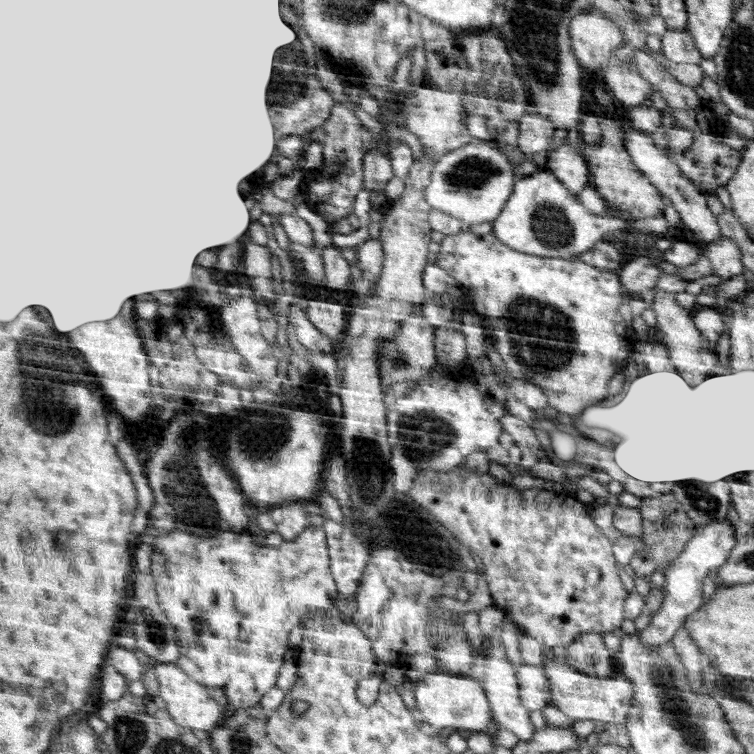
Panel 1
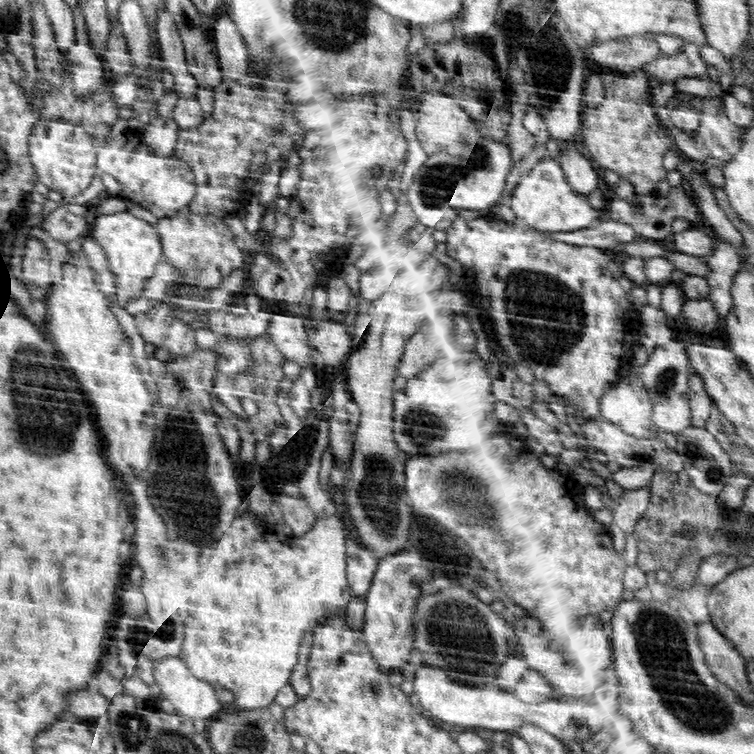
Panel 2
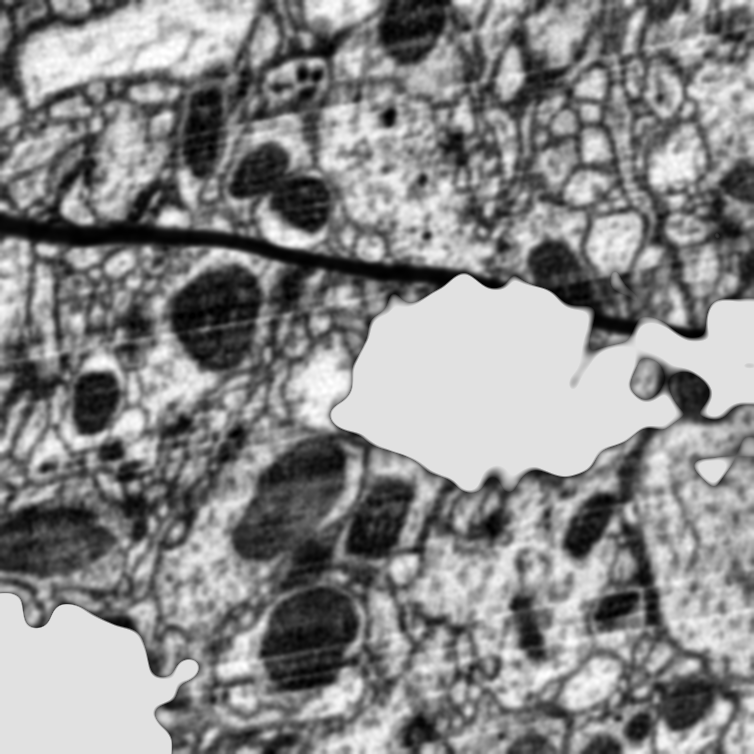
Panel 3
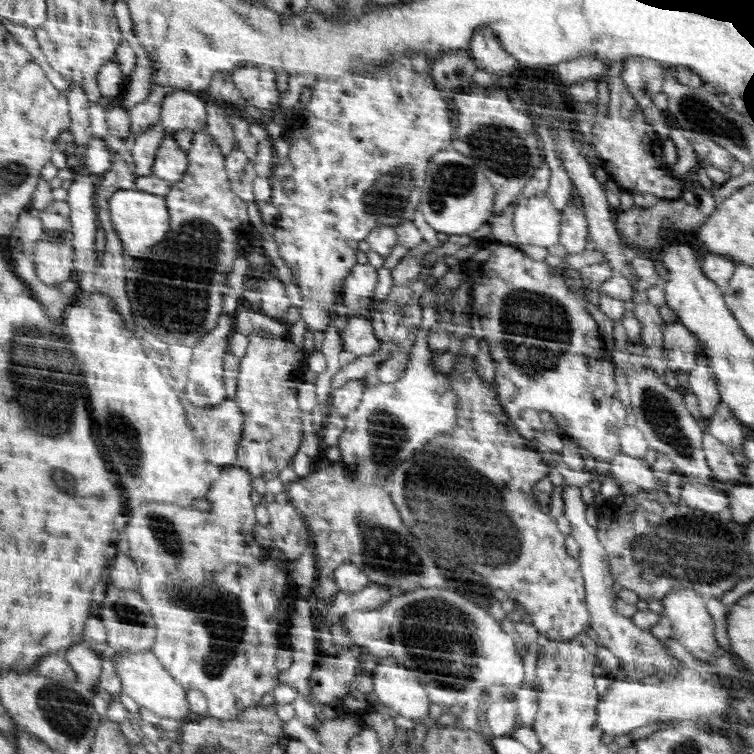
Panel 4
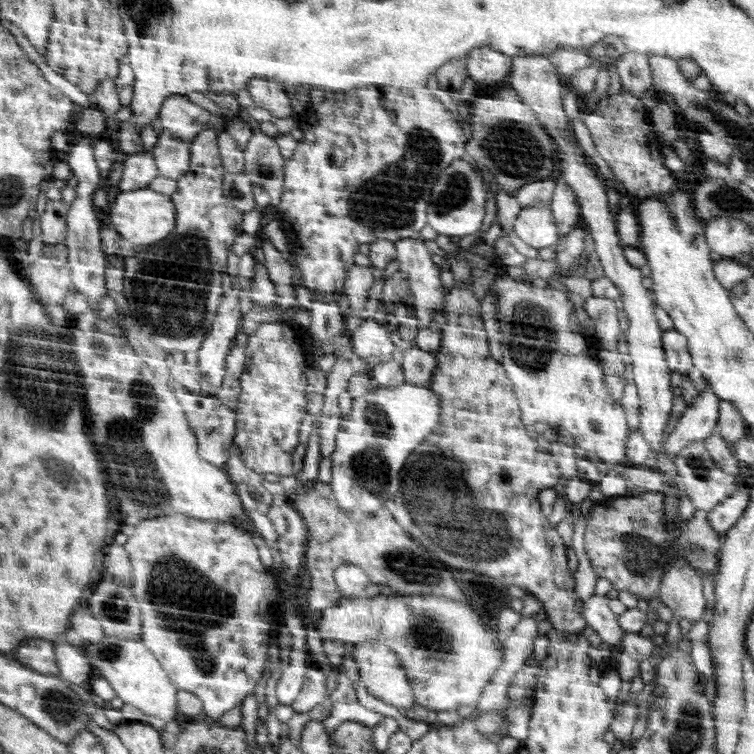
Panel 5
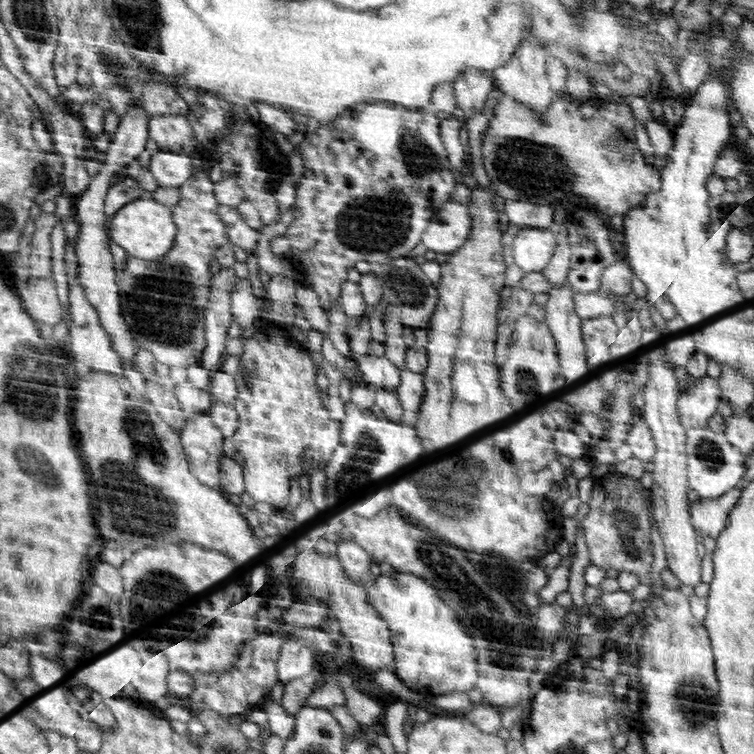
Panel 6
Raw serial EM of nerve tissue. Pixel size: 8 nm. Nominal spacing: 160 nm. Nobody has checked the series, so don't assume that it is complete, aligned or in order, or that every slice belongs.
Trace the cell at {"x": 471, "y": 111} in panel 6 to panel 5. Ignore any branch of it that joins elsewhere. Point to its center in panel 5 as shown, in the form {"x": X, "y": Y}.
{"x": 486, "y": 67}

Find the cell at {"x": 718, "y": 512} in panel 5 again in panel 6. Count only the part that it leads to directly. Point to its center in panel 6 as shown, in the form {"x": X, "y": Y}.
{"x": 711, "y": 518}

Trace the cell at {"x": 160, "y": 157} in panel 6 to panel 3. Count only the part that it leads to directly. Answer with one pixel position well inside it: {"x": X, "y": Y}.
{"x": 586, "y": 187}

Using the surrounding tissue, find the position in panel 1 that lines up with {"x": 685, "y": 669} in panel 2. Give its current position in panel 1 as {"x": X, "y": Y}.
{"x": 682, "y": 688}

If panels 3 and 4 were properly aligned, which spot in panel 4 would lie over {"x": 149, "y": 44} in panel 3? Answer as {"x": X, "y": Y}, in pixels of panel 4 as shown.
{"x": 601, "y": 24}

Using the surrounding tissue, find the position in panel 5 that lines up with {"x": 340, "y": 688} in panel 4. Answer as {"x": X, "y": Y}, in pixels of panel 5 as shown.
{"x": 340, "y": 688}

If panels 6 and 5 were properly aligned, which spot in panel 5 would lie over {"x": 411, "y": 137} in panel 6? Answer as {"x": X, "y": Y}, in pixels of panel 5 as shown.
{"x": 418, "y": 122}

